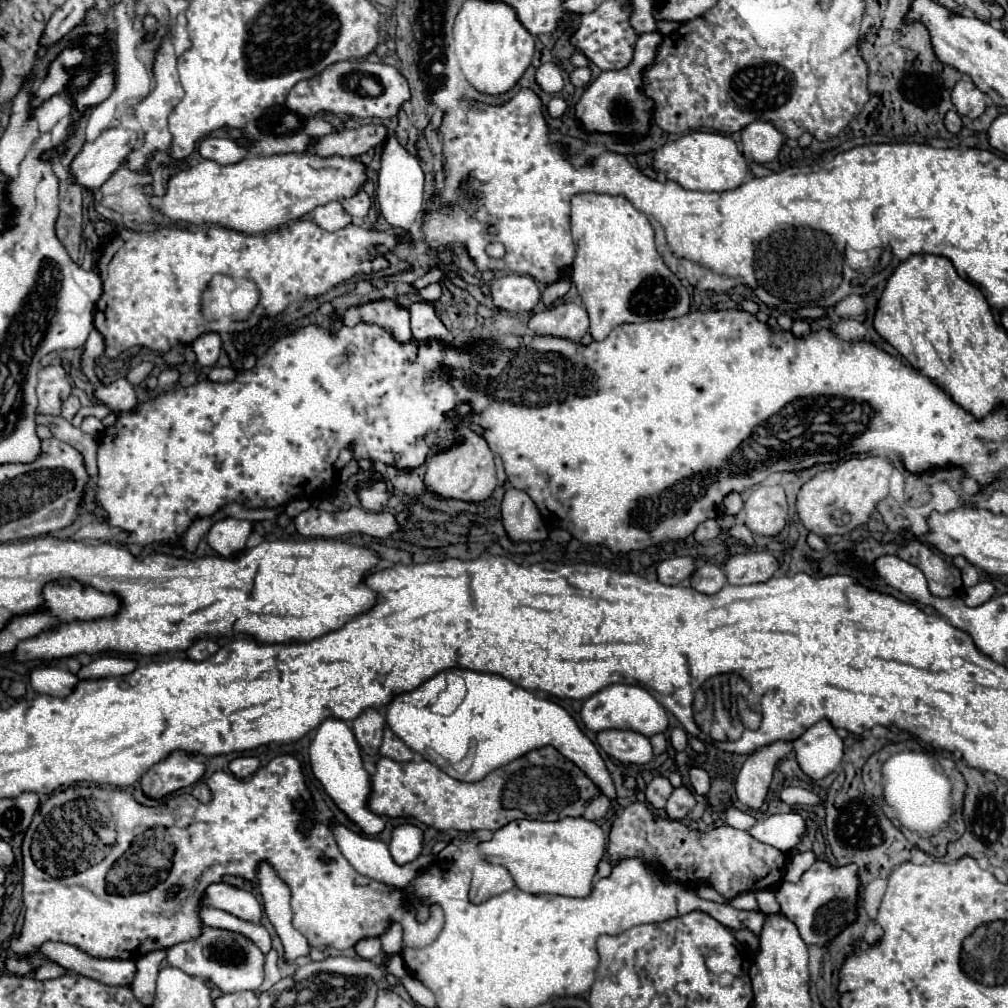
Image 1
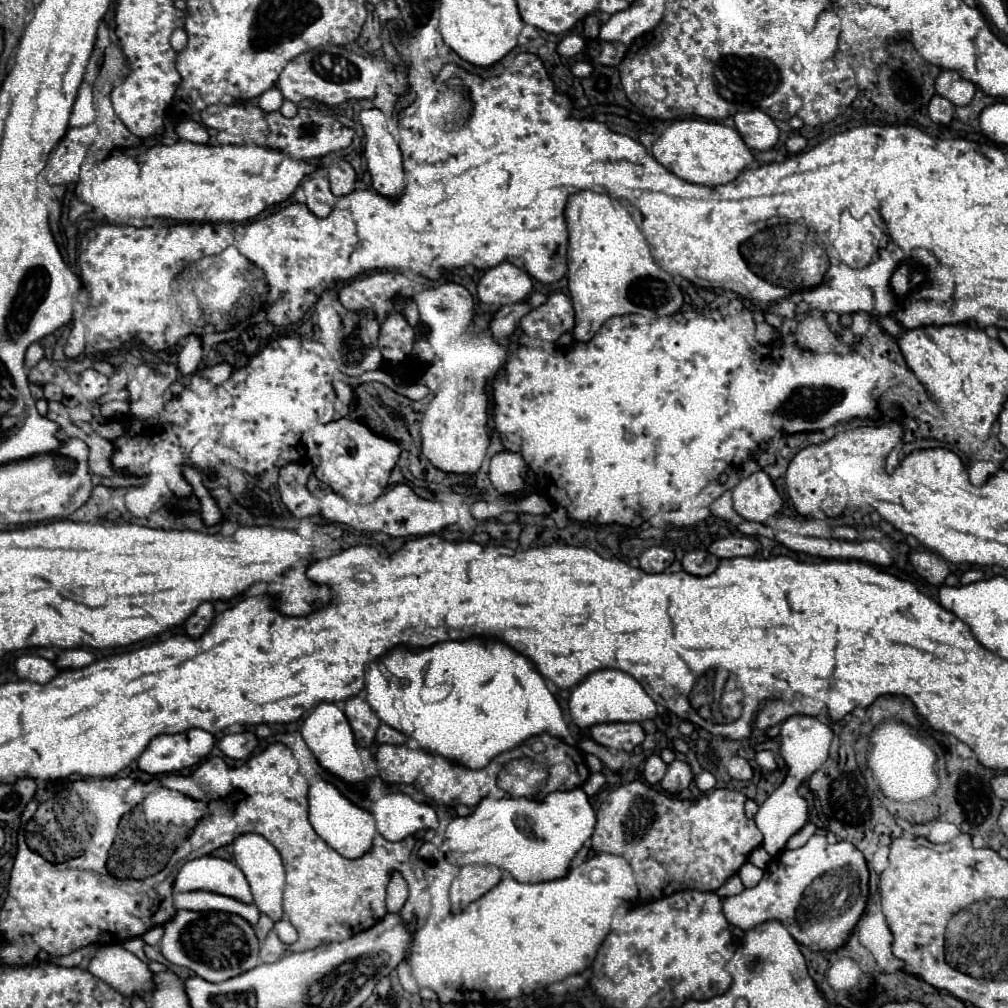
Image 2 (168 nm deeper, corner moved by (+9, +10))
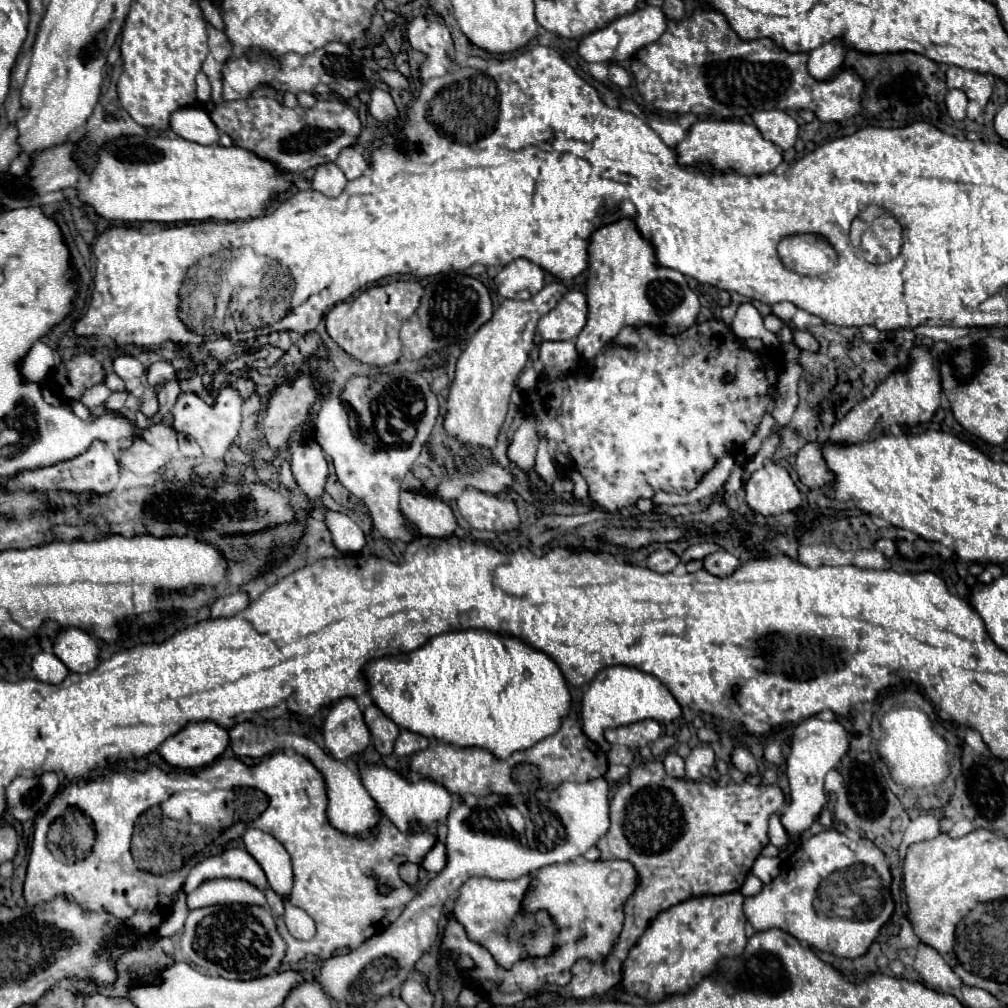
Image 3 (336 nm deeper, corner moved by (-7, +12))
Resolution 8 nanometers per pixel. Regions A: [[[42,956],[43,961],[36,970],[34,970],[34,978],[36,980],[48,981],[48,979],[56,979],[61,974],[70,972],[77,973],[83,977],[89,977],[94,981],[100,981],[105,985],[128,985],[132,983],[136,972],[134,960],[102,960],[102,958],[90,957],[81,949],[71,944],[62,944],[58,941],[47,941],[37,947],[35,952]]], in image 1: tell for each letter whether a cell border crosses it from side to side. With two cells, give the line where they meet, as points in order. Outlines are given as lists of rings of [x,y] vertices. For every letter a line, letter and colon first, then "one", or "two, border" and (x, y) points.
A: two, border (43, 960), (46, 959), (59, 964), (68, 971)

